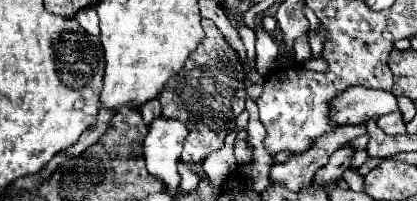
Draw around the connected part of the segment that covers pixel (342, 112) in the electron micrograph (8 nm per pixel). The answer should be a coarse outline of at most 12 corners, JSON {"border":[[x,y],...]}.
{"border":[[351,87],[331,107],[339,125],[399,111],[391,91]]}

